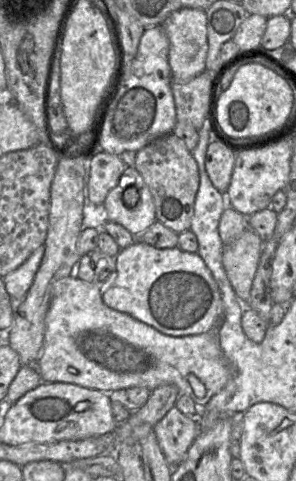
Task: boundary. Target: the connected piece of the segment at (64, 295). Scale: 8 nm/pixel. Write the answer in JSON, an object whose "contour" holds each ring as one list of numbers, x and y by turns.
{"contour":[[73,274,54,284,53,297,45,317,44,342,36,368,46,383,71,383,101,392,130,387,145,387,152,391,159,386,171,384,178,388,180,394,191,397,195,404,205,406,231,377,229,364,219,343,221,324,222,318,219,318,213,331,198,335,165,335,126,313,108,307,102,300,99,288]]}

